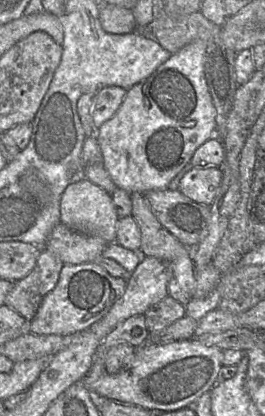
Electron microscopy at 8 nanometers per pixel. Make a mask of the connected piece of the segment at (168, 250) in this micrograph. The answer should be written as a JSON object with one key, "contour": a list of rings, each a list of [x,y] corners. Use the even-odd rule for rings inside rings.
{"contour":[[[134,192],[130,194],[132,201],[132,216],[136,220],[141,232],[140,252],[145,257],[156,257],[166,265],[168,275],[168,293],[176,301],[186,306],[195,295],[196,280],[195,267],[189,248],[175,238],[157,219],[149,206],[144,194]]]}

